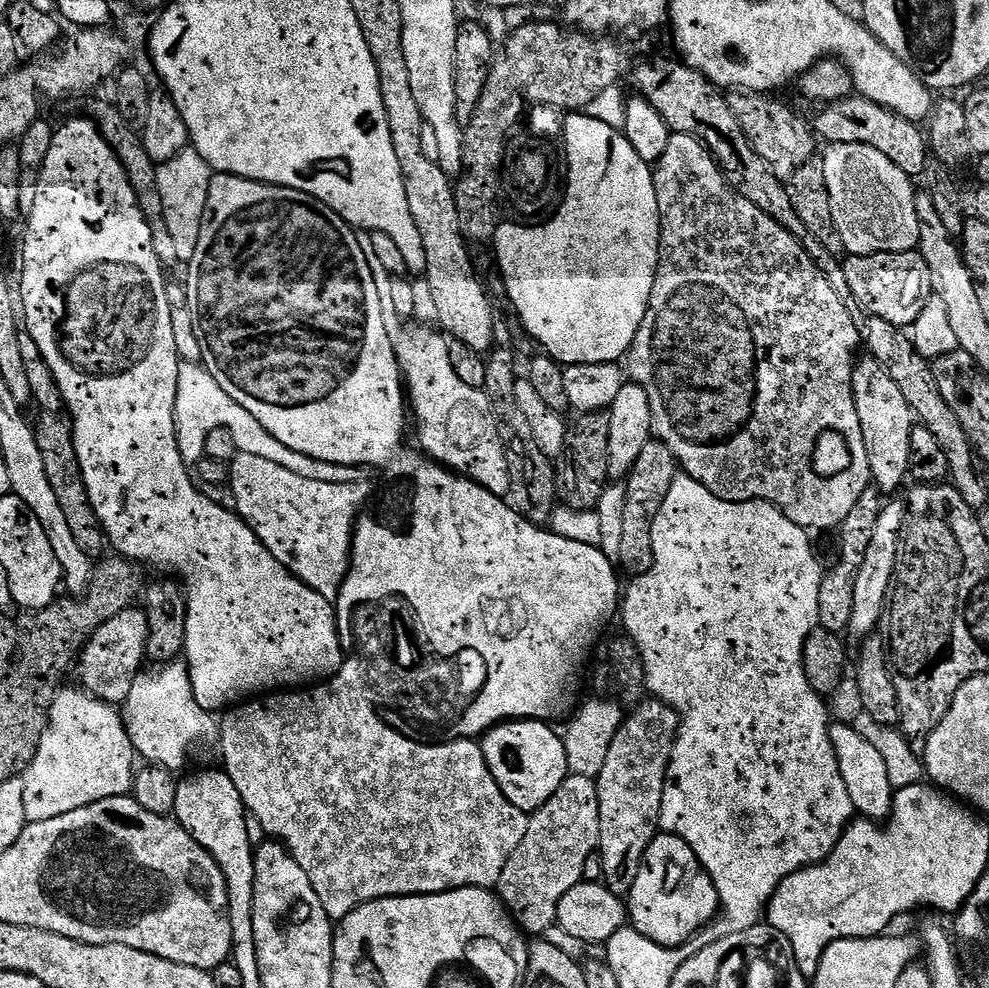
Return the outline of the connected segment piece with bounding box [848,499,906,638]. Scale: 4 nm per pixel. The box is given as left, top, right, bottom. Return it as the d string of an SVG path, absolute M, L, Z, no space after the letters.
M892 500L883 505L878 514L878 523L874 526L874 534L870 534L870 546L866 546L866 554L862 558L862 566L854 578L854 612L850 614L848 632L851 635L867 638L881 627L884 619L884 606L888 591L892 589L892 572L896 568L896 555L900 545L900 531L904 525L905 501Z

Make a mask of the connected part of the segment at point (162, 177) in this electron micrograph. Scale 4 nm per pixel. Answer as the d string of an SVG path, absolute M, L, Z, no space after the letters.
M189 146L182 150L182 154L178 154L178 158L159 165L156 173L162 206L166 206L166 226L170 229L178 258L181 262L187 262L194 258L194 250L198 250L198 234L202 230L202 218L206 210L206 198L210 194L213 170L197 154L195 148Z

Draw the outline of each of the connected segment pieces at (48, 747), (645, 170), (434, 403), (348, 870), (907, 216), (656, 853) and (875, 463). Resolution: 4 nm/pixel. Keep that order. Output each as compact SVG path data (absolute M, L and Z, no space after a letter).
M63 687L52 700L39 748L23 773L23 806L28 823L61 817L102 798L131 791L136 755L123 715L113 705L76 688Z
M568 114L562 123L568 127L568 152L572 152L572 192L567 200L564 212L546 230L540 232L523 232L514 225L496 229L494 245L496 256L500 259L500 272L504 275L504 288L508 291L508 300L514 311L520 315L524 328L541 344L543 351L561 365L569 364L615 364L623 361L632 347L638 334L638 326L642 326L642 318L646 318L646 310L650 302L650 290L654 290L656 267L660 261L660 211L658 198L652 181L653 169L642 158L638 158L638 150L630 146L630 142L618 128L606 126L606 122L598 122L587 114Z
M391 307L384 312L383 322L392 334L394 354L400 363L411 411L412 408L416 411L419 447L437 464L468 477L490 490L490 494L507 497L508 467L487 394L474 386L466 386L466 382L454 374L448 340L439 331L431 332L428 328L419 328L416 322L406 322Z
M352 658L345 659L336 675L329 676L315 686L304 686L299 690L277 690L259 698L245 699L227 709L222 719L218 724L218 745L220 744L220 752L224 755L223 771L228 773L234 786L238 786L238 794L245 809L254 818L258 818L265 837L283 844L294 862L298 862L298 866L306 870L306 878L310 878L310 886L314 886L314 894L318 894L322 910L326 910L333 921L343 920L358 906L391 896L429 896L439 892L453 892L455 888L495 889L502 878L502 870L506 870L506 862L510 862L510 854L514 854L514 850L518 850L522 843L522 838L526 838L529 813L514 806L506 798L506 794L502 794L494 774L490 774L486 766L483 747L475 739L430 744L405 734L399 728L390 727L387 719L376 713L376 708L368 697L364 672L360 669L359 662Z
M834 144L827 149L829 152L822 156L824 161L824 169L826 170L826 186L830 190L830 206L834 214L834 226L838 230L838 234L844 243L845 253L854 256L869 256L870 254L878 254L879 252L910 252L919 245L920 242L920 223L918 222L918 214L916 213L916 193L917 189L912 188L913 181L902 170L898 170L898 166L894 166L894 162L890 162L890 158L886 158L886 154L878 154L878 150L874 150L870 146L862 146L861 144Z
M657 834L648 843L638 878L626 897L626 916L631 927L663 948L684 944L708 927L721 911L720 895L710 874L682 838Z
M861 355L855 361L852 370L852 393L854 394L854 406L858 410L858 422L862 426L862 442L866 442L866 458L870 466L872 484L887 494L892 492L904 476L910 472L910 434L914 427L914 417L910 406L906 402L902 390L878 366L873 356Z

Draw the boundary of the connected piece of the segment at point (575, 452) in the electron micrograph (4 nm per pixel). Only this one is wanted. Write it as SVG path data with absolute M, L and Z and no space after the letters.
M585 412L568 424L564 454L556 464L556 494L559 503L574 511L591 512L599 502L602 486L609 483L608 418L604 412Z

